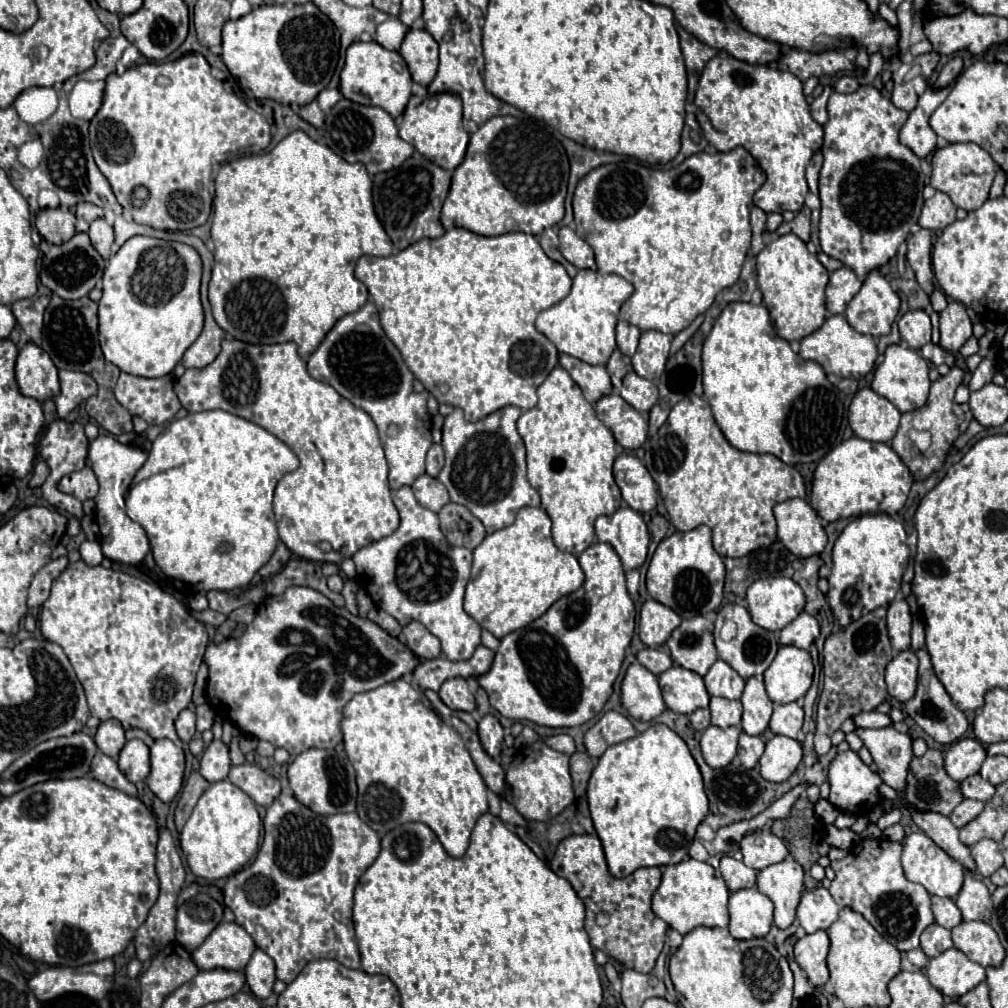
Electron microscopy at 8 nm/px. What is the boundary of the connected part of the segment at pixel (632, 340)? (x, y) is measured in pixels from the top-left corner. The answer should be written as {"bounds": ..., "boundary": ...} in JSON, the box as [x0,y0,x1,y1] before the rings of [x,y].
{"bounds":[616,319,640,355],"boundary":[[[620,319],[616,325],[616,341],[618,341],[618,349],[624,355],[634,355],[636,347],[638,347],[638,339],[640,339],[640,329],[630,325],[628,321]]]}

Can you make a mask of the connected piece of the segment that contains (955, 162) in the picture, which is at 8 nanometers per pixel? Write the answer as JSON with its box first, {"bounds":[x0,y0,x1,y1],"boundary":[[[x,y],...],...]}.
{"bounds":[930,143,996,211],"boundary":[[[952,143],[942,149],[934,151],[932,157],[932,177],[930,185],[942,193],[946,193],[956,207],[962,207],[966,211],[974,211],[976,207],[982,207],[982,203],[988,199],[990,185],[996,175],[996,163],[992,157],[976,143]]]}

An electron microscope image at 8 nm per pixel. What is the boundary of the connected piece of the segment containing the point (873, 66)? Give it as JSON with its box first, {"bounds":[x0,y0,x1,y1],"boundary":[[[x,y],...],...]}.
{"bounds":[862,51,884,83],"boundary":[[[878,51],[878,53],[872,53],[872,55],[870,55],[870,65],[868,65],[866,77],[862,77],[862,83],[872,83],[874,77],[882,71],[882,67],[884,67],[884,57],[882,57],[882,53],[880,53],[880,51]]]}

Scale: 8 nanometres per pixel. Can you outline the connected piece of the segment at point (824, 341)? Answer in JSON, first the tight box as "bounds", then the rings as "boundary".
{"bounds":[800,315,878,381],"boundary":[[[834,315],[834,317],[828,317],[818,331],[814,331],[812,335],[800,341],[800,357],[820,363],[826,375],[834,373],[838,377],[850,377],[860,381],[874,369],[878,351],[876,351],[876,341],[872,335],[854,331],[844,315]]]}

